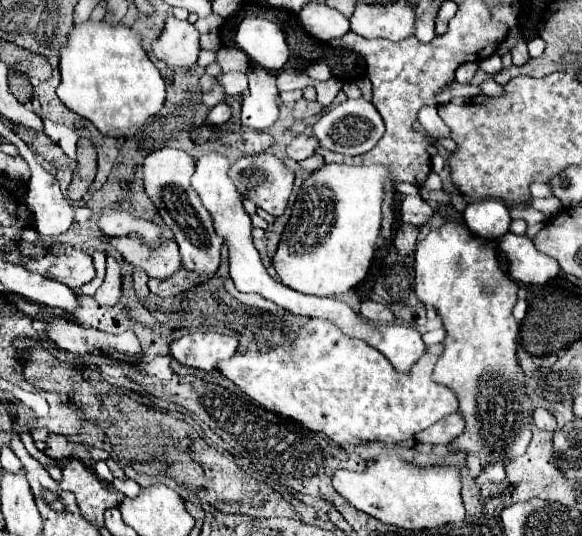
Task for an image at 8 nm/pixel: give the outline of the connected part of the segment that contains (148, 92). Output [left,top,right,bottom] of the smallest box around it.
[57,20,165,136]

